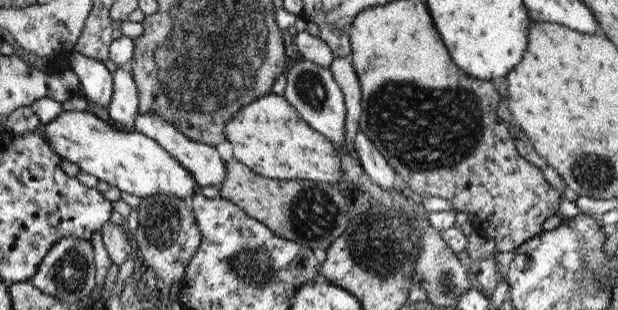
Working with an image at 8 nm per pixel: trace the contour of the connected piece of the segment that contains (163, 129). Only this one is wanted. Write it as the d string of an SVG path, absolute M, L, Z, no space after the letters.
M139 113L133 119L133 132L140 132L154 140L164 151L172 155L179 164L196 180L198 187L220 185L226 177L226 166L220 159L220 154L214 147L185 138L166 120L160 119L154 113Z

